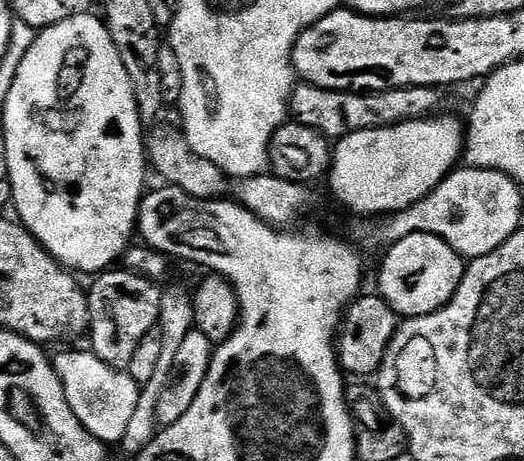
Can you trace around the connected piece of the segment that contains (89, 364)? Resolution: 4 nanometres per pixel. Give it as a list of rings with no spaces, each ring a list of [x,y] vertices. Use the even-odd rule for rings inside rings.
[[[71,349],[68,353],[54,354],[52,364],[55,372],[62,381],[63,390],[69,403],[70,410],[86,429],[99,441],[106,445],[120,444],[125,435],[126,428],[129,427],[130,420],[137,409],[137,400],[140,399],[140,386],[133,378],[126,373],[126,370],[118,369],[109,365],[97,356],[96,353],[79,349]]]

